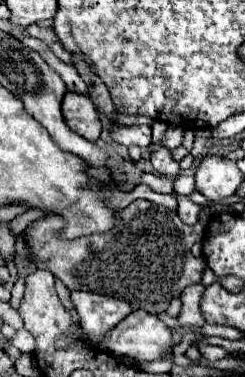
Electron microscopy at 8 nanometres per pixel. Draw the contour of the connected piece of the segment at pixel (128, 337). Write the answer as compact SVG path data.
M133 311L125 321L103 337L101 347L111 355L125 355L135 361L163 359L165 349L171 345L171 329L163 325L157 315Z

